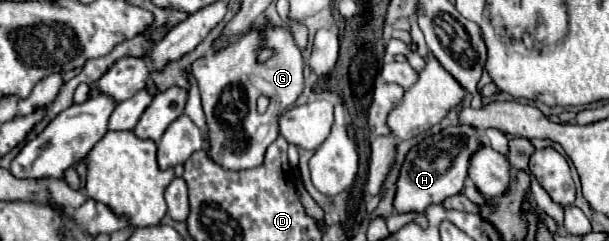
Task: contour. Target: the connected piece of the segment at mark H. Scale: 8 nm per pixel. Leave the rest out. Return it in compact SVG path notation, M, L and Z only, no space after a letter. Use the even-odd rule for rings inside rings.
M457 124L457 126L449 126L449 128L441 130L439 134L427 136L417 146L413 146L409 150L409 154L405 156L399 178L395 182L397 192L395 192L395 200L393 200L393 210L399 214L421 212L429 204L443 204L445 198L451 198L451 196L459 194L461 190L471 202L481 206L485 202L483 196L479 194L479 190L475 188L475 184L471 180L465 182L469 156L479 148L479 144L481 142L477 140L477 132L471 126ZM463 182L465 182L465 188L463 188Z

